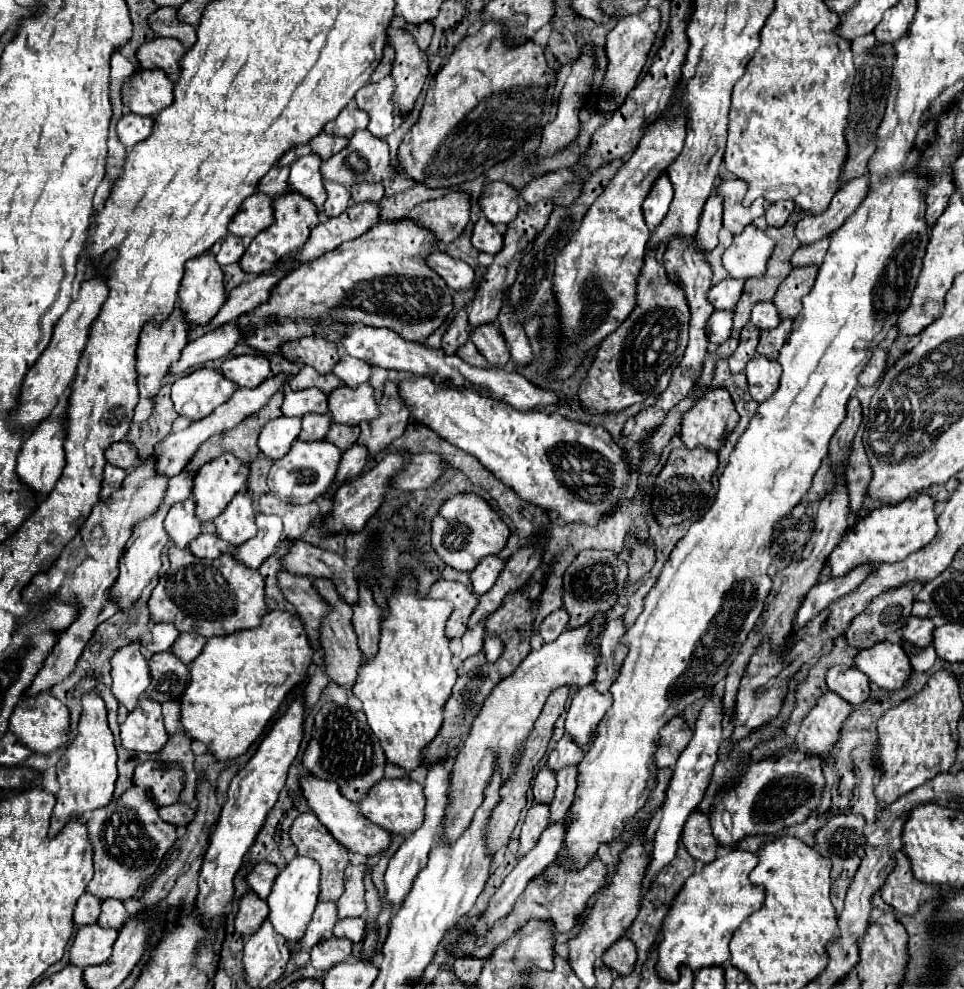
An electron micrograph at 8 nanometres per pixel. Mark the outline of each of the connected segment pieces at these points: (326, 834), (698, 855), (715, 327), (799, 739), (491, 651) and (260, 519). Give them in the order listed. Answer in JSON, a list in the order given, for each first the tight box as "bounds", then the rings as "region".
[{"bounds":[291,812,349,902],"region":[[[305,812],[301,816],[297,816],[297,820],[291,826],[291,842],[297,846],[297,854],[301,856],[309,856],[313,860],[319,862],[321,866],[321,902],[337,902],[343,894],[343,870],[349,864],[349,852],[337,842],[333,840],[331,832],[319,824],[317,816],[313,812]]]},{"bounds":[681,810,717,864],"region":[[[695,810],[689,816],[689,820],[683,828],[683,834],[681,834],[681,842],[685,844],[687,852],[703,864],[715,860],[715,856],[717,856],[717,840],[711,834],[707,814],[703,814],[701,810]]]},{"bounds":[707,310,733,344],"region":[[[715,310],[707,320],[707,336],[711,344],[723,344],[731,336],[733,310]]]},{"bounds":[795,692,853,758],"region":[[[827,692],[819,698],[817,706],[801,722],[801,728],[795,736],[797,746],[803,752],[829,758],[831,750],[841,738],[843,724],[851,716],[851,712],[853,706],[849,706],[849,702],[845,702],[833,692]]]},{"bounds":[483,638,503,662],"region":[[[487,638],[485,644],[483,644],[483,652],[487,654],[487,660],[489,662],[495,662],[501,656],[501,652],[503,652],[501,640],[499,638]]]},{"bounds":[233,514,283,570],"region":[[[259,514],[255,518],[257,522],[257,536],[239,544],[233,552],[233,558],[253,570],[257,570],[265,558],[269,558],[275,552],[275,546],[281,542],[281,532],[283,532],[283,524],[281,518],[277,516],[265,516]]]}]

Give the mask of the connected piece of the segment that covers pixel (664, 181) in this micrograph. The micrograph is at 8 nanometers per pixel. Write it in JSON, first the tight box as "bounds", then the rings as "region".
{"bounds":[643,174,673,232],"region":[[[663,174],[651,188],[649,196],[643,202],[643,214],[645,214],[645,222],[649,226],[651,232],[657,230],[657,226],[663,222],[665,214],[669,212],[671,206],[671,198],[673,198],[673,186],[669,184],[669,176]]]}

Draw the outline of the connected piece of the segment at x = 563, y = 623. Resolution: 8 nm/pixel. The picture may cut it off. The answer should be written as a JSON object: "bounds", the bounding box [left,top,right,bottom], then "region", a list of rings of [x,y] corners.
{"bounds":[539,608,569,642],"region":[[[559,608],[555,612],[551,612],[539,626],[539,634],[543,636],[545,642],[553,642],[557,640],[557,636],[567,628],[567,622],[569,622],[569,614],[567,610]]]}

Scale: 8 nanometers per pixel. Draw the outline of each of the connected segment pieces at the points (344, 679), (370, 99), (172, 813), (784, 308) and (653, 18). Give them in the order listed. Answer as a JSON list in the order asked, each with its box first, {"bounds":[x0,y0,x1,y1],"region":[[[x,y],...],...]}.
[{"bounds":[311,578,363,694],"region":[[[311,578],[315,590],[321,594],[321,598],[333,608],[323,620],[321,620],[321,628],[319,628],[319,644],[321,644],[321,652],[325,656],[325,670],[327,674],[337,682],[341,684],[349,694],[351,694],[351,686],[353,686],[353,680],[357,678],[357,670],[363,662],[363,654],[357,646],[357,634],[353,630],[353,624],[351,624],[351,618],[353,618],[353,610],[351,606],[341,598],[341,594],[335,590],[333,582],[329,578]]]},{"bounds":[355,76,393,138],"region":[[[387,76],[377,84],[367,84],[355,94],[355,102],[361,110],[369,114],[367,130],[377,136],[385,138],[393,132],[393,104],[389,94],[393,92],[393,80]]]},{"bounds":[161,802,195,826],"region":[[[177,802],[177,804],[171,804],[171,806],[163,806],[161,808],[161,818],[173,826],[187,826],[195,816],[195,808],[189,806],[189,804],[183,804],[183,802]]]},{"bounds":[773,266,817,320],"region":[[[817,266],[797,268],[785,278],[783,286],[777,290],[773,298],[773,304],[781,320],[791,320],[801,312],[801,298],[809,294],[815,278],[817,278]]]},{"bounds":[601,8,661,110],"region":[[[643,8],[637,14],[629,14],[625,18],[619,18],[619,22],[615,24],[615,28],[607,34],[607,58],[609,58],[609,66],[607,66],[607,74],[605,74],[605,88],[615,94],[615,100],[601,100],[601,110],[615,110],[617,106],[623,104],[625,96],[637,86],[641,70],[647,62],[649,50],[657,38],[657,30],[661,24],[661,14],[657,8]]]}]

